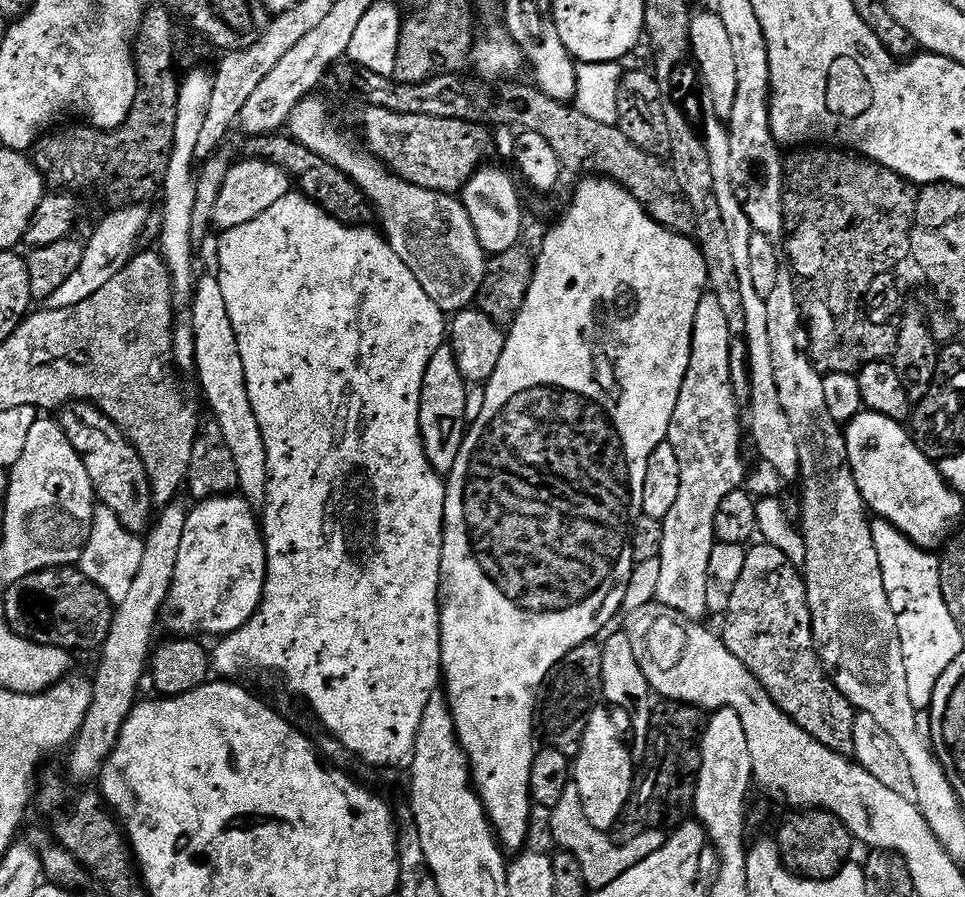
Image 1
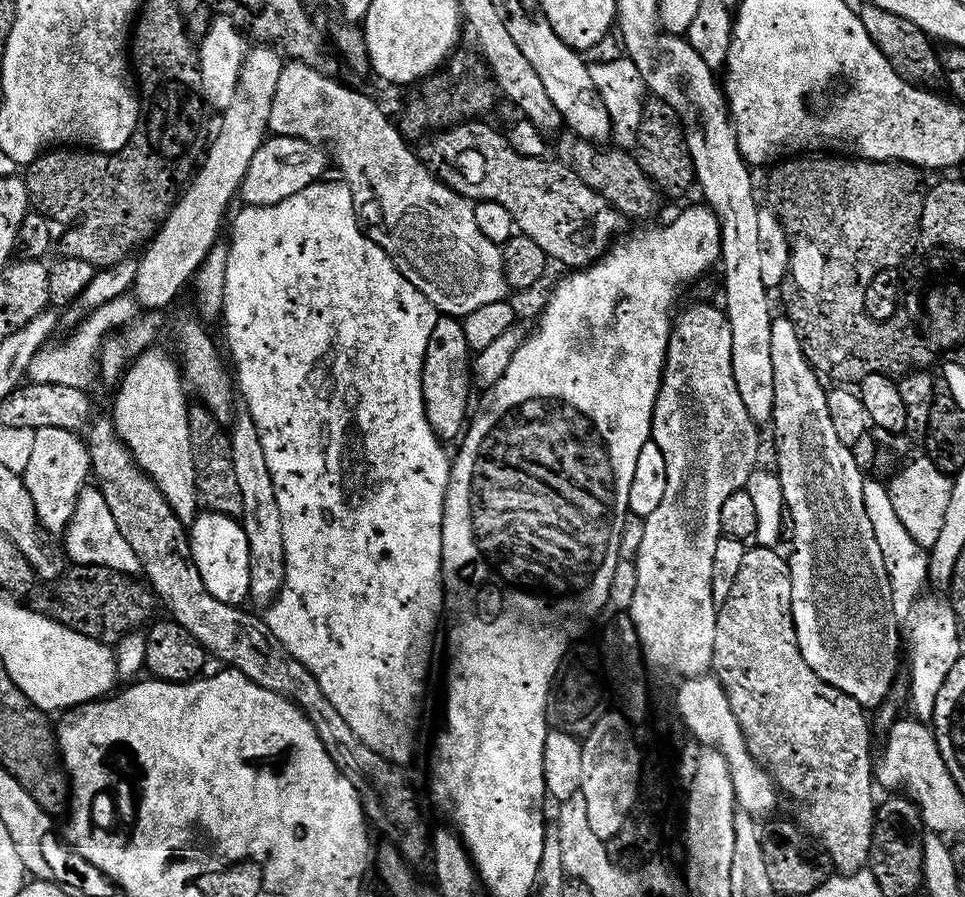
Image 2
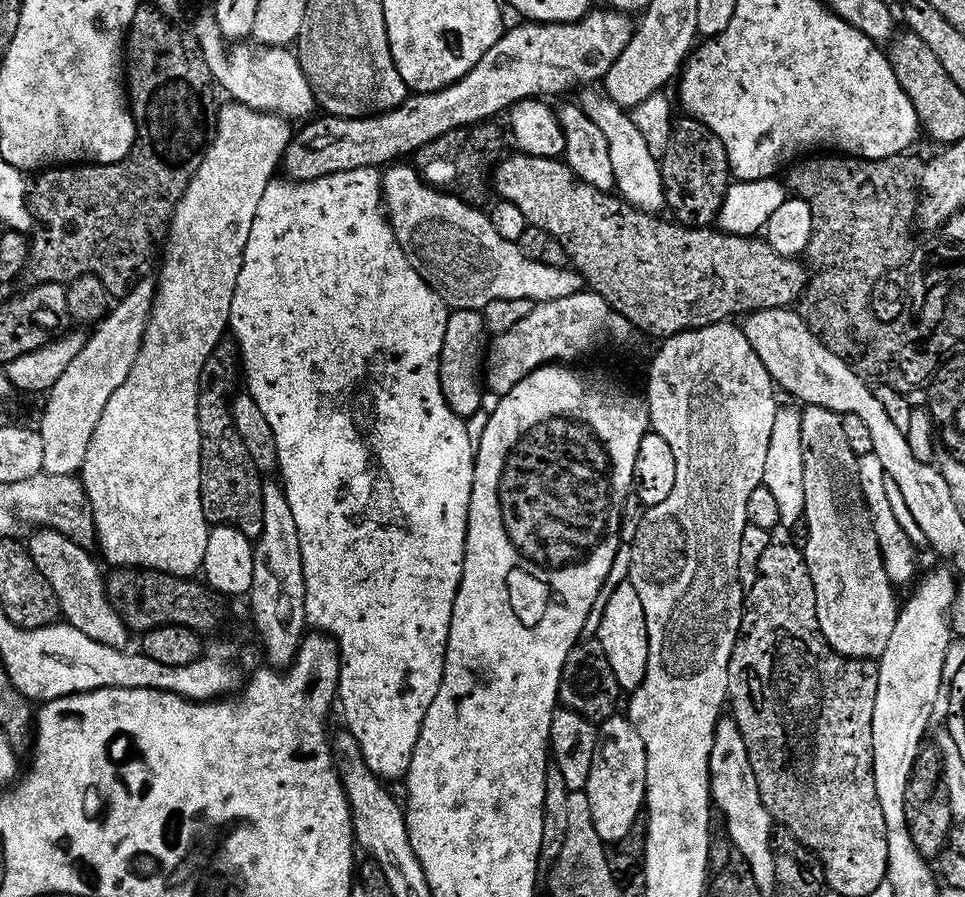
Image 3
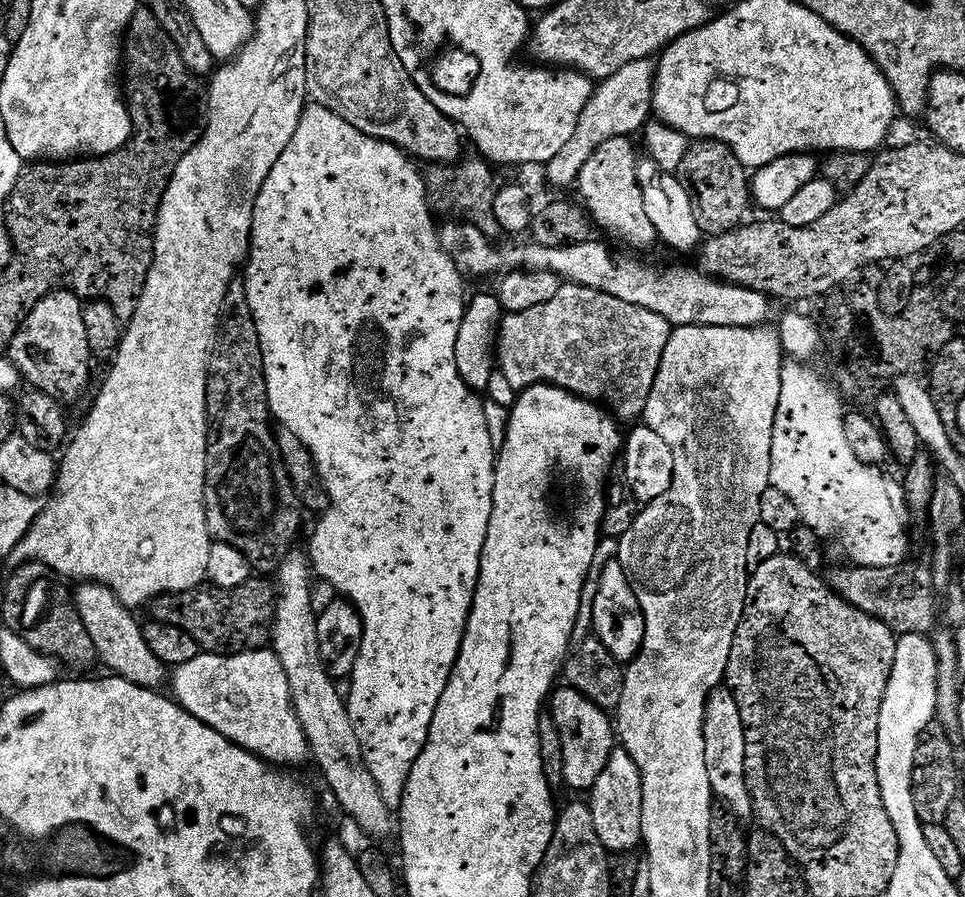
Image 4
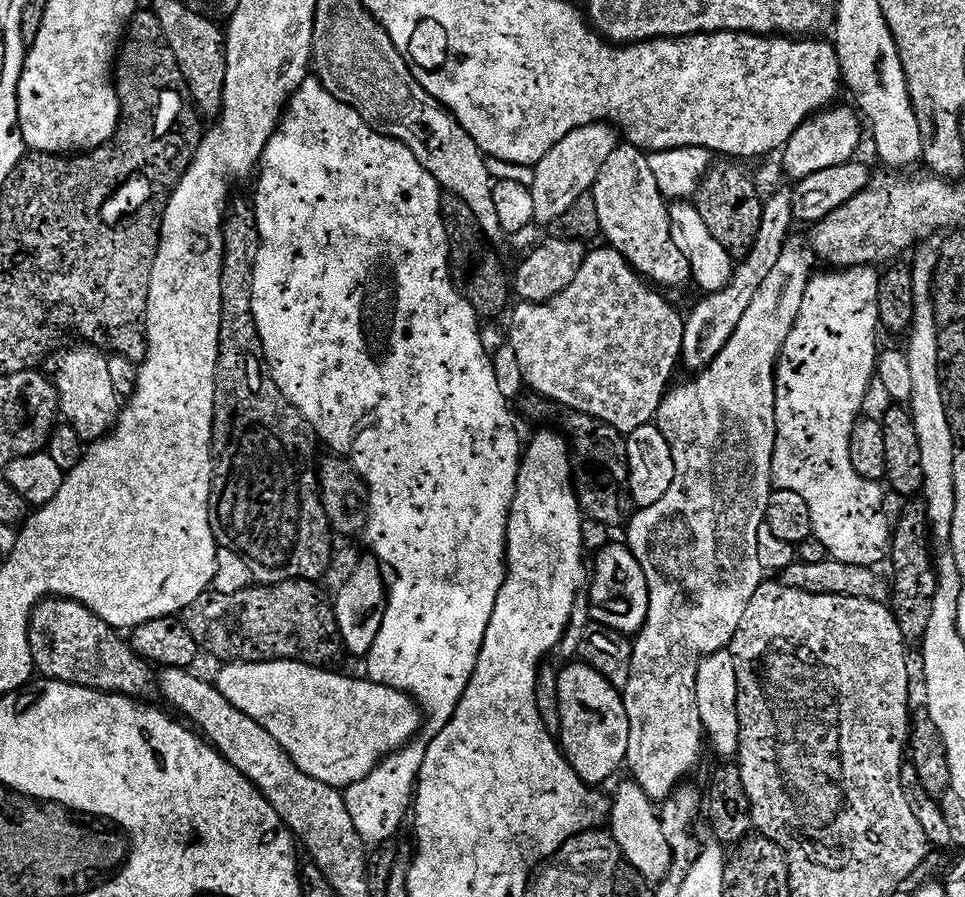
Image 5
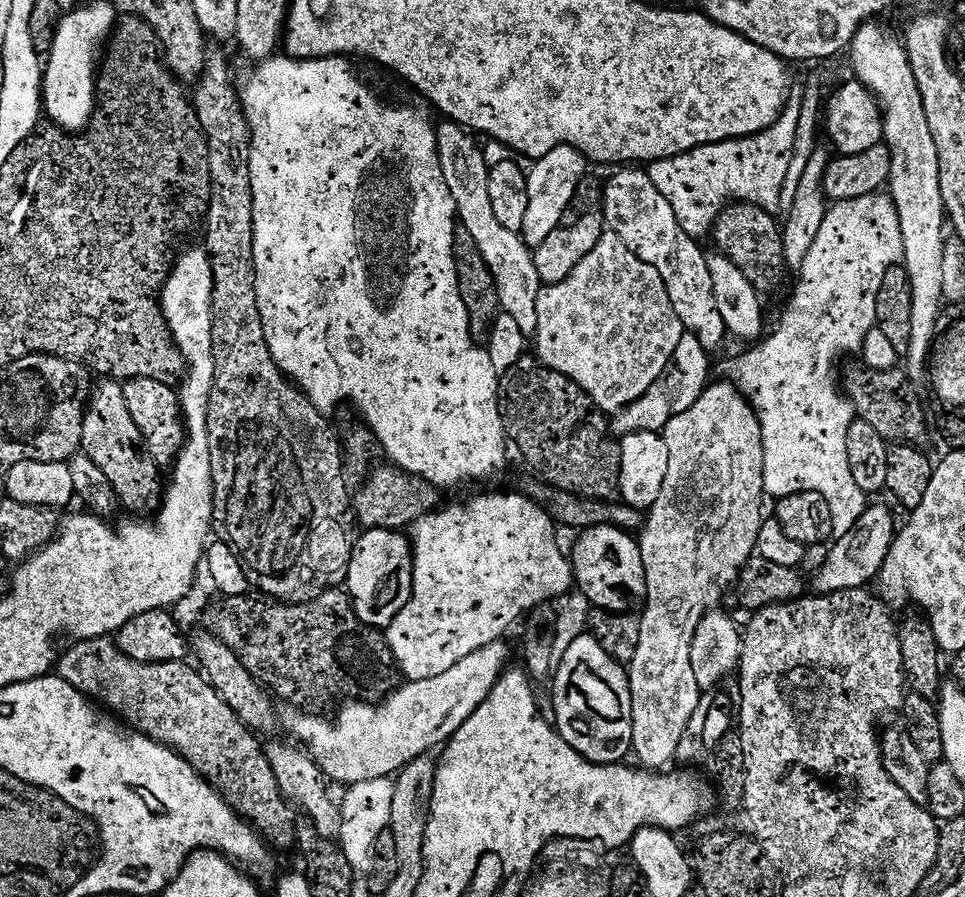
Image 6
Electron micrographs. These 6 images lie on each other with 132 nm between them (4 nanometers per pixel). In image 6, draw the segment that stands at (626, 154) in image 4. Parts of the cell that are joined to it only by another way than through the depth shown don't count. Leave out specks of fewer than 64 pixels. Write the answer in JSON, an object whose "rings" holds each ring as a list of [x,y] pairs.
{"rings":[[[619,169],[605,183],[602,201],[605,225],[618,234],[631,253],[655,267],[666,283],[670,302],[685,331],[694,335],[709,354],[716,354],[728,339],[728,331],[715,301],[707,253],[699,247],[699,241],[688,236],[678,224],[669,200],[656,188],[647,171],[634,169]]]}

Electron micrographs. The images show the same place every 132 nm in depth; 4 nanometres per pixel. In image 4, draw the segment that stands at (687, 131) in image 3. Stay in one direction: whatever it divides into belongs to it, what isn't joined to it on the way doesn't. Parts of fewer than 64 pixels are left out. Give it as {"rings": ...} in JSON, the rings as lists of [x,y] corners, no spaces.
{"rings":[[[716,140],[695,141],[678,172],[690,185],[699,222],[709,233],[732,232],[749,219],[750,172],[725,144]]]}

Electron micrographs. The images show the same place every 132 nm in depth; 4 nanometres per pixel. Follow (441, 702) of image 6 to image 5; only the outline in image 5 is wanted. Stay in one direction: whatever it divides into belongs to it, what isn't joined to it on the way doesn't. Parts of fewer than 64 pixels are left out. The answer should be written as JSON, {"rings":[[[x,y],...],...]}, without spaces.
{"rings":[[[267,660],[257,664],[228,662],[214,677],[216,689],[234,706],[252,718],[286,750],[298,770],[326,782],[337,790],[349,788],[354,782],[369,776],[376,765],[392,752],[412,743],[422,728],[422,713],[415,700],[405,692],[390,686],[374,684],[367,678],[355,680],[352,676],[339,676],[327,667],[304,664],[300,660]]]}

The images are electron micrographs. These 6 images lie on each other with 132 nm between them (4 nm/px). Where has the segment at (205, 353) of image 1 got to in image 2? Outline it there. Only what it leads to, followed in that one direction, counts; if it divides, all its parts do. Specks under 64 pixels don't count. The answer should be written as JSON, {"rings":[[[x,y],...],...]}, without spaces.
{"rings":[[[244,414],[230,428],[232,437],[232,461],[234,472],[238,474],[238,484],[244,495],[244,515],[242,523],[250,542],[250,566],[252,567],[253,601],[268,606],[284,591],[288,562],[284,541],[284,518],[276,497],[274,478],[270,466],[266,466],[266,450],[262,450],[262,438],[258,434],[252,417]]]}

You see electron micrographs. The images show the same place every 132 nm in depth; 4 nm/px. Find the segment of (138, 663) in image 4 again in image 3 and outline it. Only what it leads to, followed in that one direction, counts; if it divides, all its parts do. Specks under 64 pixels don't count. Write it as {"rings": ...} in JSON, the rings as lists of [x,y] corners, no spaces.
{"rings":[[[36,530],[31,534],[32,541],[27,541],[26,544],[27,555],[31,556],[38,570],[42,570],[46,582],[50,582],[60,603],[60,615],[66,623],[74,630],[82,630],[86,638],[102,642],[102,646],[127,649],[130,629],[108,601],[106,576],[105,573],[100,573],[99,566],[92,561],[93,553],[58,532]]]}

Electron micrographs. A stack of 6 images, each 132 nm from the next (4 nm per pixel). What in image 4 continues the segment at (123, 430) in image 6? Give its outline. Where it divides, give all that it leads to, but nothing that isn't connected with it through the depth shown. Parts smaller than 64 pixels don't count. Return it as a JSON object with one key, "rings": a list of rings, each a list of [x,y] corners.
{"rings":[[[57,290],[42,298],[30,310],[30,314],[20,325],[8,347],[7,357],[20,371],[21,377],[28,380],[33,389],[50,394],[61,402],[76,400],[88,388],[92,380],[94,355],[86,336],[86,323],[83,321],[85,305],[75,292]]]}

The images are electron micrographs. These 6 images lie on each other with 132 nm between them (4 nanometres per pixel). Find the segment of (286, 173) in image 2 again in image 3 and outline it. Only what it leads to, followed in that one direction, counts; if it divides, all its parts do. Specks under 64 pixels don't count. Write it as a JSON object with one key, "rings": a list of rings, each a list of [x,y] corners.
{"rings":[[[602,8],[601,12],[593,10],[568,23],[520,22],[517,28],[509,27],[470,74],[440,92],[409,95],[397,108],[374,116],[325,115],[324,120],[305,123],[284,151],[283,171],[299,182],[351,168],[386,166],[399,158],[411,157],[422,146],[455,128],[483,125],[499,112],[515,108],[521,100],[544,94],[540,92],[564,92],[576,83],[588,86],[594,80],[603,81],[610,66],[622,58],[622,50],[630,46],[636,24],[623,10]]]}

